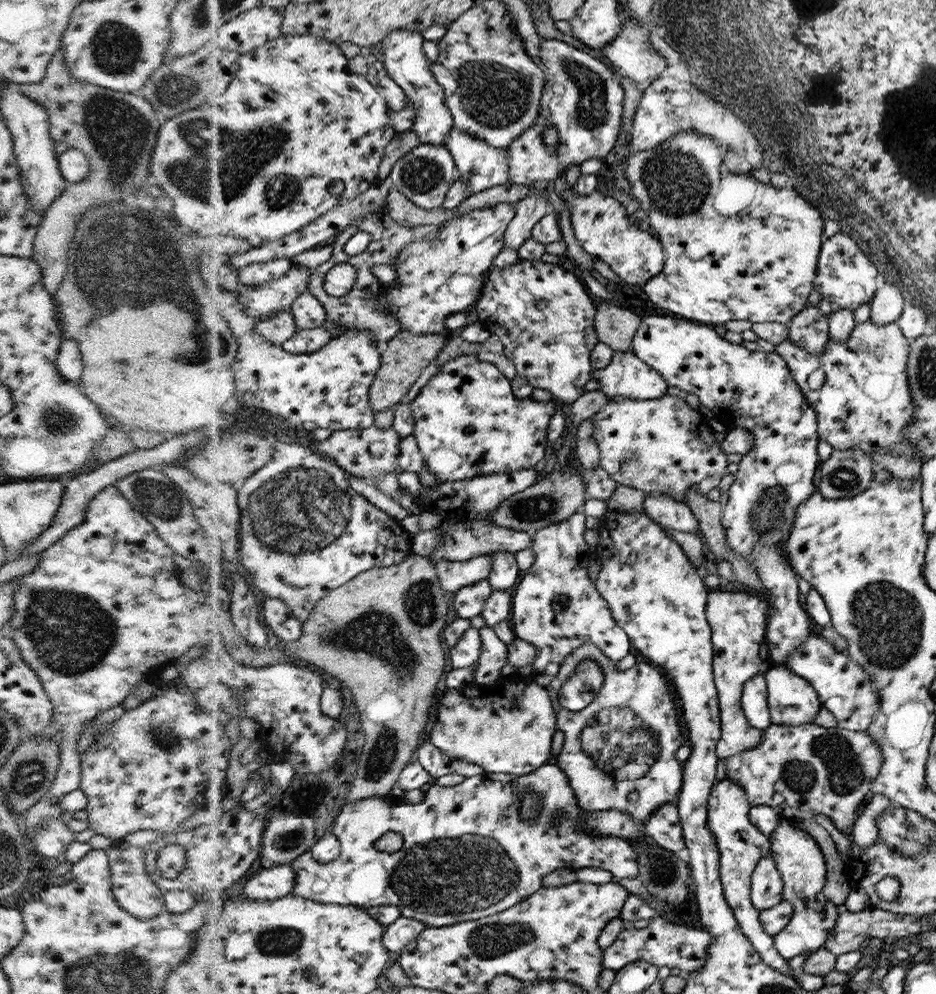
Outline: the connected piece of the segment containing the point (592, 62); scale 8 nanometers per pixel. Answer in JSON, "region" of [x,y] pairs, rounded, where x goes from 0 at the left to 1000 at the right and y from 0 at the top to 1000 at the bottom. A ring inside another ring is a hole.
{"region":[[[593,38],[578,39],[576,50],[577,62],[581,66],[582,87],[579,90],[578,111],[571,127],[562,131],[551,142],[547,143],[541,152],[544,153],[544,181],[542,185],[565,186],[578,183],[582,188],[589,189],[599,176],[610,169],[612,165],[620,166],[621,163],[628,160],[645,160],[654,147],[660,141],[662,135],[662,119],[665,119],[665,103],[667,103],[667,91],[660,78],[656,76],[654,70],[650,70],[647,64],[643,64],[638,59],[618,49],[601,40]],[[585,127],[594,129],[596,133],[596,148],[590,150],[583,146],[579,140],[579,133]]]}

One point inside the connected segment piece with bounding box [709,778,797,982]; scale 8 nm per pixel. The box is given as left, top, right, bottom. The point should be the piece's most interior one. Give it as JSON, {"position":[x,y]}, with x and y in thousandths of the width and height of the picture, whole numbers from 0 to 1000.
{"position":[792,849]}

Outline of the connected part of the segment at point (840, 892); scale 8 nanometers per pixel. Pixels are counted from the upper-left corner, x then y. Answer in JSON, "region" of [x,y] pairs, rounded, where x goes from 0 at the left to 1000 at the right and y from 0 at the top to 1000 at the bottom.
{"region":[[[855,823],[850,827],[855,827],[855,833],[868,841],[878,854],[884,873],[884,882],[879,893],[880,901],[893,910],[901,910],[905,906],[905,901],[910,892],[905,886],[903,869],[891,845],[889,845],[889,841],[871,825]]]}

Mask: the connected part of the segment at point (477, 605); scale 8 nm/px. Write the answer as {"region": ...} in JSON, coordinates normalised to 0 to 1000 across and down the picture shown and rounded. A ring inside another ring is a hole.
{"region":[[[513,584],[509,588],[491,592],[489,598],[486,598],[485,607],[490,622],[502,624],[513,619],[526,594],[521,584]]]}

